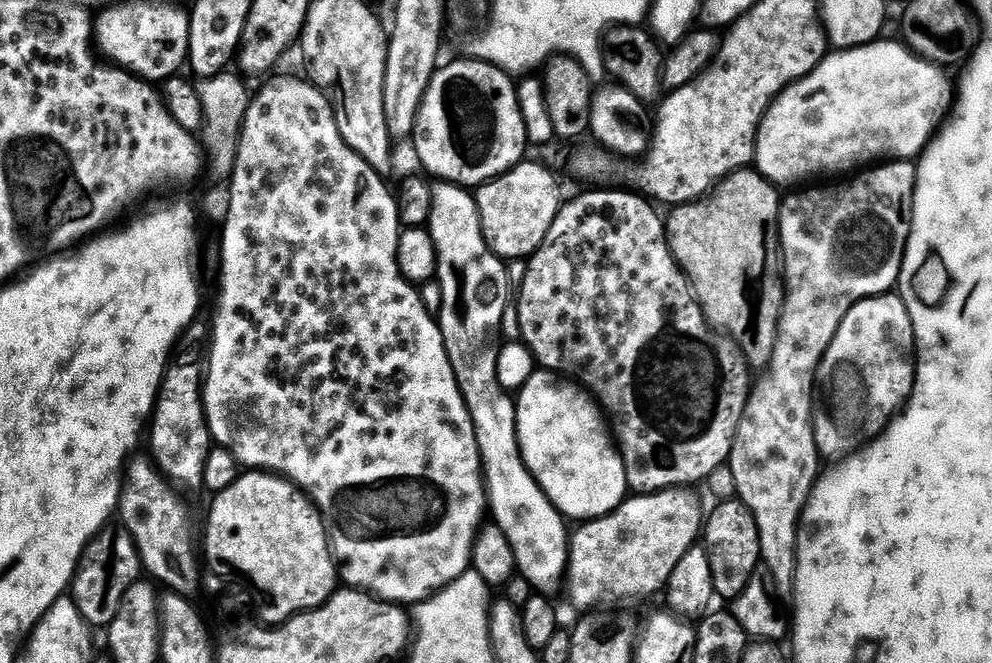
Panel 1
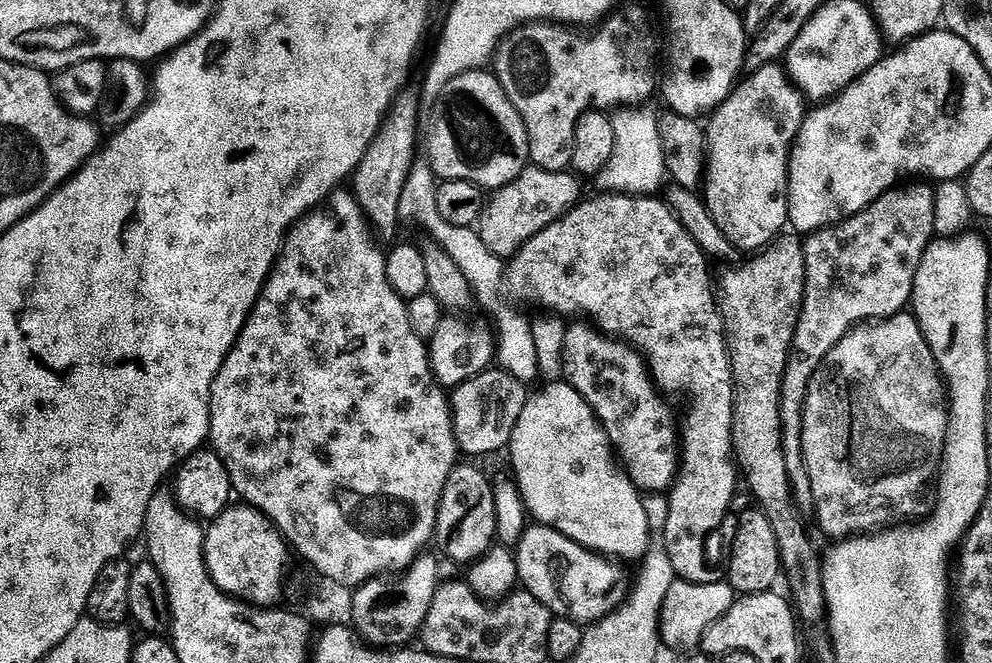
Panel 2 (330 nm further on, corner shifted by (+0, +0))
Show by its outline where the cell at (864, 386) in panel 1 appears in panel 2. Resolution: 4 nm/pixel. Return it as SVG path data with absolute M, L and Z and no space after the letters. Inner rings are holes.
M897 314L886 320L865 322L847 332L826 354L826 358L820 361L818 367L811 369L808 380L808 393L804 396L804 421L800 424L800 441L798 447L804 455L804 465L810 478L810 490L812 491L810 503L816 507L816 520L820 528L828 536L833 536L833 541L839 542L861 534L872 534L877 530L887 529L897 522L916 522L927 517L930 512L930 504L924 501L923 492L937 479L944 462L944 447L946 446L946 434L948 433L948 389L946 381L940 375L940 368L936 365L934 354L926 342L926 338L920 329L920 323L915 315Z

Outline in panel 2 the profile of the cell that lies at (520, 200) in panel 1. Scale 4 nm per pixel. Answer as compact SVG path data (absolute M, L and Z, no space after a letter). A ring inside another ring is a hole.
M529 166L517 180L504 188L495 189L487 197L478 225L482 242L486 242L486 250L501 258L515 256L527 240L534 238L543 228L576 207L582 196L579 182L568 170L551 172Z

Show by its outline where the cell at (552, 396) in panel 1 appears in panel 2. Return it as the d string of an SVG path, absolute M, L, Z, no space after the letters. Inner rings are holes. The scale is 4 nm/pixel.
M548 384L541 392L533 391L527 397L525 409L512 432L511 450L510 468L533 521L560 532L592 552L599 552L605 558L640 562L648 555L648 539L652 532L648 529L648 512L640 501L641 489L632 483L628 473L618 463L608 436L586 398L582 398L582 394L578 394L571 384Z

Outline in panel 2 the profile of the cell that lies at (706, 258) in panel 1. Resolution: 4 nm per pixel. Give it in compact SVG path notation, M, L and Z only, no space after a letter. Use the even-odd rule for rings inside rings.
M781 234L781 235L777 236L776 239L773 240L772 243L769 244L768 247L765 248L763 252L753 255L751 258L745 259L745 260L748 260L748 261L746 261L745 264L741 266L741 268L736 268L733 270L733 272L726 273L724 276L724 281L722 281L721 284L719 281L719 284L718 284L718 296L719 296L719 299L722 301L722 311L724 313L724 330L726 333L726 339L728 341L728 351L732 358L732 379L735 380L735 382L736 382L736 405L734 406L734 422L732 423L732 450L733 450L734 459L738 465L739 471L743 475L744 475L744 473L746 474L746 480L748 482L748 486L752 490L755 498L759 502L759 504L757 504L757 505L761 508L761 511L763 511L766 514L767 518L770 520L771 525L774 529L775 537L778 538L781 571L782 571L782 574L784 577L785 585L788 586L790 583L792 583L792 568L816 568L816 572L823 571L822 554L821 554L821 552L820 553L818 552L818 550L808 532L808 528L807 528L806 522L802 516L802 512L796 504L796 503L798 503L797 499L796 499L796 495L795 495L794 491L792 491L792 481L789 478L789 468L786 466L786 454L784 453L784 449L786 447L786 441L784 441L784 434L780 430L780 391L782 391L784 388L784 372L787 373L789 371L788 358L792 351L792 339L794 338L794 334L796 333L796 324L800 320L800 312L804 308L804 291L806 290L806 258L804 257L804 246L803 246L801 237L799 235Z

